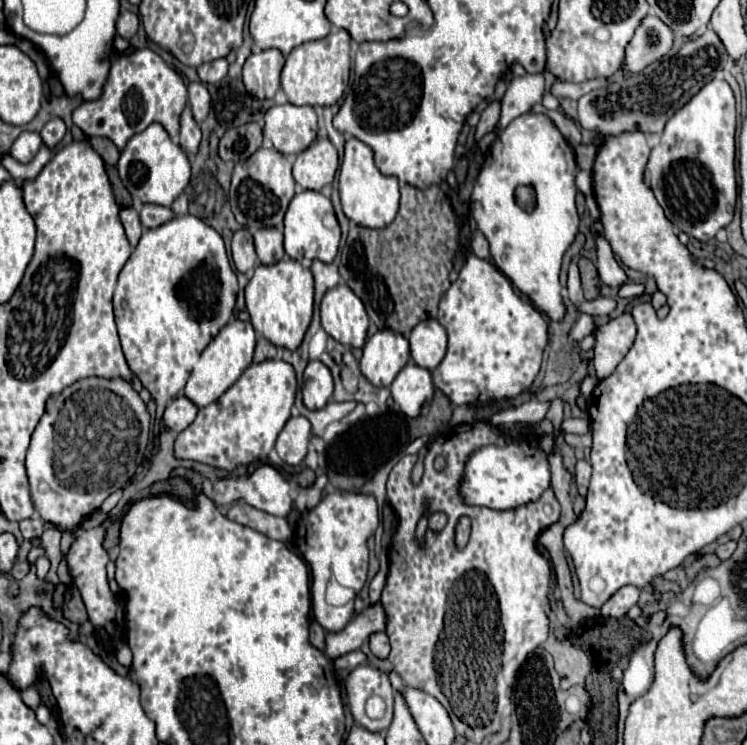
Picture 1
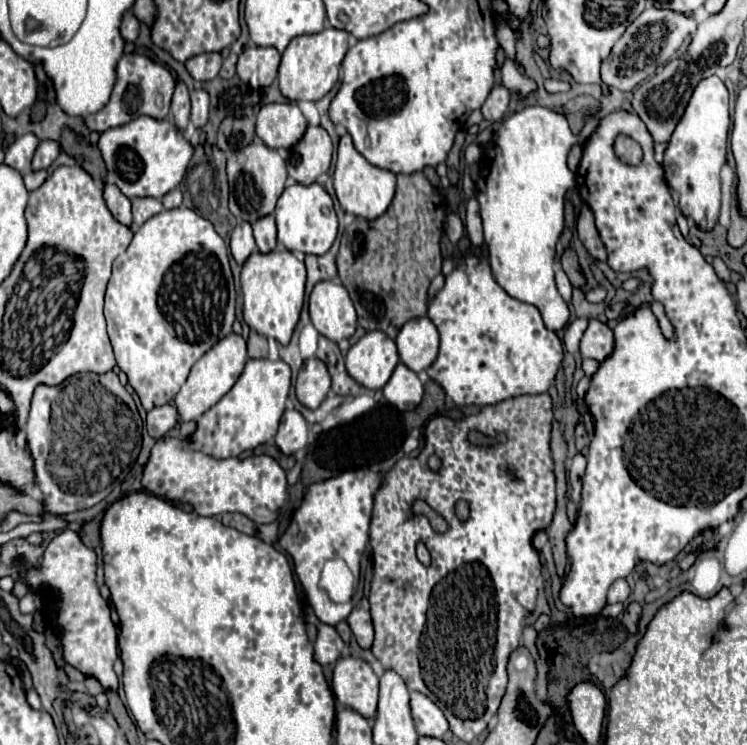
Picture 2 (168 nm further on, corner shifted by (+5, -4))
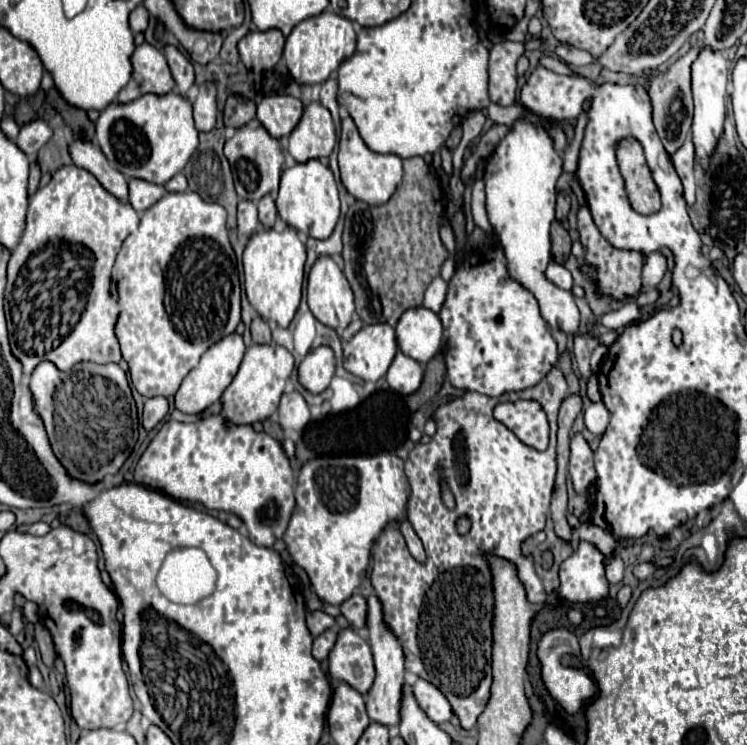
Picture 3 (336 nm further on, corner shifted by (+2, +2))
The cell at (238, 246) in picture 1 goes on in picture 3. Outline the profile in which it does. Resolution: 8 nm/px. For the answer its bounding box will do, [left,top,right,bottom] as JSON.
[237,201,259,237]

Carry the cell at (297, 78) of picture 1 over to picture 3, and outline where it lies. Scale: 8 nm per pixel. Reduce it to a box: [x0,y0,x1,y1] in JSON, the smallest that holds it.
[283,11,355,83]

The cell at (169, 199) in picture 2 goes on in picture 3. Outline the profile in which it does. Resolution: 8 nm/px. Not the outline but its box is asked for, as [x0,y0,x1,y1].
[165,173,187,191]

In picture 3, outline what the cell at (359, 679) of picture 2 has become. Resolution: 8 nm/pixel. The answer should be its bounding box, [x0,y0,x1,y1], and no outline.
[329,627,375,695]

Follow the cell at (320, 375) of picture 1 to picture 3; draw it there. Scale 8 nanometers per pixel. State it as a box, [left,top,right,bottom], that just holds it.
[299,347,335,393]

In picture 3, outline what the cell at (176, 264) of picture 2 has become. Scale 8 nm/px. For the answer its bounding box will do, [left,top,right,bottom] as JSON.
[115,191,241,397]

